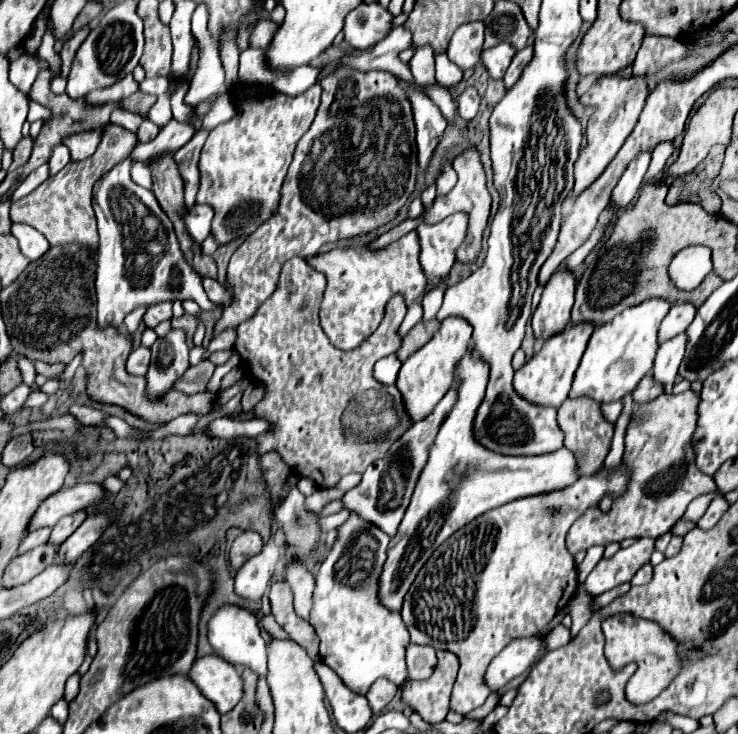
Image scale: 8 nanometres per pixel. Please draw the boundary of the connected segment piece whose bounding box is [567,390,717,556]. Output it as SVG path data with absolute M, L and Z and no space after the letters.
M691 390L679 396L663 394L655 400L639 406L635 414L639 420L627 426L623 464L627 466L629 482L623 496L617 496L609 512L587 508L587 512L575 520L569 528L567 548L575 556L577 552L589 550L591 546L607 546L609 542L621 542L625 538L657 538L671 530L671 526L683 516L689 502L701 494L715 492L713 476L699 472L691 450L692 437L697 423L699 396Z

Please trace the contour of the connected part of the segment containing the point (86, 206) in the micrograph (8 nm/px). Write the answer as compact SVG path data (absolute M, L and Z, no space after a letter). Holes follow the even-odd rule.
M111 122L105 124L101 142L99 142L95 154L91 154L89 158L79 160L79 162L71 160L63 170L59 170L53 178L43 182L35 192L13 202L11 220L25 222L25 224L33 226L35 230L43 232L51 246L77 242L79 246L87 248L87 252L91 252L91 256L95 256L97 248L99 248L99 234L97 234L95 214L91 208L91 188L115 164L119 164L125 158L131 158L137 144L139 144L139 138L135 136L135 132L131 132L123 126L111 124ZM45 198L47 198L47 202L45 202Z

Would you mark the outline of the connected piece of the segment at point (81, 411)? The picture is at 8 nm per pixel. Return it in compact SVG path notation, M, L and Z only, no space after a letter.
M71 406L69 412L75 414L83 424L101 424L109 418L107 412L95 410L95 408L89 408L89 406Z

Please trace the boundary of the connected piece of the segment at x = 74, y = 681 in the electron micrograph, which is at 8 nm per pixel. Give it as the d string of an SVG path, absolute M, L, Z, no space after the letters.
M75 672L69 680L67 680L67 686L65 686L65 698L67 702L71 702L75 698L75 694L79 692L79 680L81 680L81 674Z

